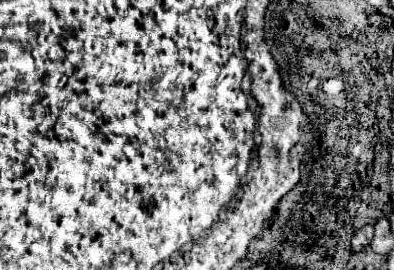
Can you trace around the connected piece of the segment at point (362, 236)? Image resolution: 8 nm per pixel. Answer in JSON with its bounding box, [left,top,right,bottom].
[350,225,374,253]

